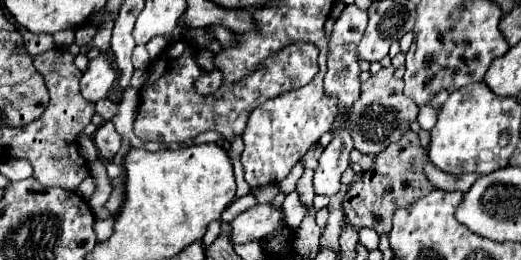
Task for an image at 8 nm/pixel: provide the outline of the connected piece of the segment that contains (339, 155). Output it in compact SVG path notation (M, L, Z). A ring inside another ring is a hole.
M343 121L341 129L335 131L333 141L325 147L319 157L319 167L315 169L313 189L315 195L335 195L341 189L341 175L349 167L349 153L353 149L351 135L347 133L347 121Z

